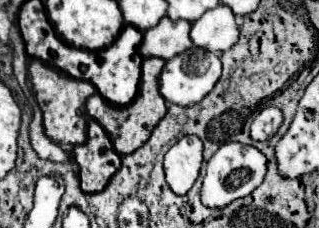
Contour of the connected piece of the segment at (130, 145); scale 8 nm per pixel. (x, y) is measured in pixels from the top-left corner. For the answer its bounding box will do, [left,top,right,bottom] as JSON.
[86,57,166,155]

